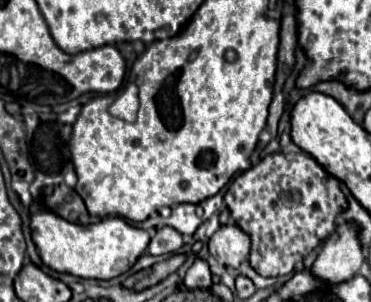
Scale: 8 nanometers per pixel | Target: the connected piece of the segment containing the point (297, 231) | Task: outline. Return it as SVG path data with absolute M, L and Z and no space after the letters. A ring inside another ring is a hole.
M296 149L290 153L266 155L258 165L238 175L226 191L226 205L236 225L252 239L250 265L264 277L278 277L292 273L294 265L334 231L334 217L346 209L346 197L336 177L330 177L312 155Z

